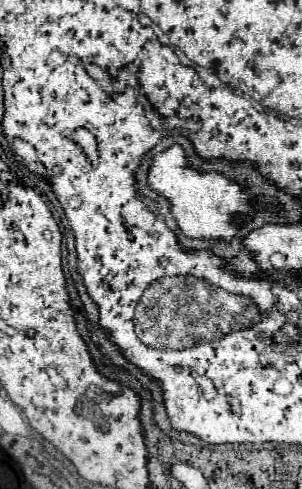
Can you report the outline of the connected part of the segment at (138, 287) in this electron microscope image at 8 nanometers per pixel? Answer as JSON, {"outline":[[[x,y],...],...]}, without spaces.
{"outline":[[[118,157],[118,161],[116,161],[116,163],[120,163],[120,165],[116,165],[114,169],[108,169],[108,165],[102,165],[102,163],[100,163],[98,167],[88,167],[86,171],[76,171],[76,177],[58,177],[58,175],[54,175],[54,171],[56,171],[56,169],[52,169],[52,167],[54,167],[54,165],[64,165],[64,163],[50,163],[50,169],[46,169],[46,171],[50,171],[52,175],[48,173],[48,177],[43,180],[54,181],[54,183],[52,183],[52,189],[54,189],[56,197],[58,197],[58,201],[62,203],[62,209],[64,209],[64,213],[66,213],[66,219],[70,221],[70,227],[72,227],[72,231],[74,231],[74,237],[76,237],[76,253],[78,253],[78,271],[80,271],[80,275],[82,275],[82,279],[84,279],[84,285],[86,285],[86,289],[88,289],[88,295],[90,295],[90,297],[92,297],[92,301],[100,307],[100,325],[102,325],[102,327],[106,327],[106,329],[108,329],[108,327],[116,327],[116,323],[120,323],[120,319],[116,319],[116,315],[124,315],[124,327],[132,327],[132,331],[136,331],[136,303],[140,303],[140,295],[148,295],[148,289],[150,289],[150,287],[154,285],[154,281],[156,281],[156,267],[148,263],[148,251],[146,251],[146,239],[148,239],[148,235],[146,235],[146,233],[150,233],[150,231],[154,229],[154,225],[156,225],[156,223],[165,222],[161,217],[157,217],[156,222],[152,224],[152,227],[150,228],[148,227],[148,224],[145,223],[145,209],[138,209],[138,197],[141,197],[141,194],[138,193],[138,189],[136,189],[136,169],[140,167],[140,165],[138,165],[138,163],[140,163],[140,159],[136,159],[136,157]]]}

